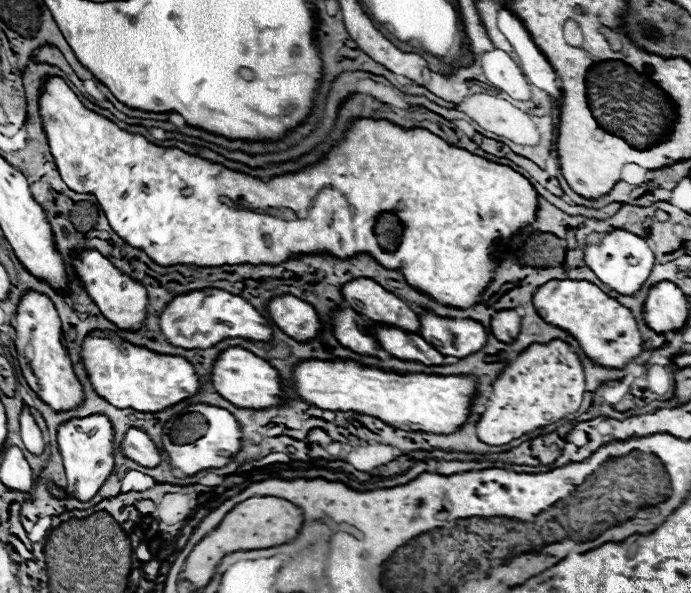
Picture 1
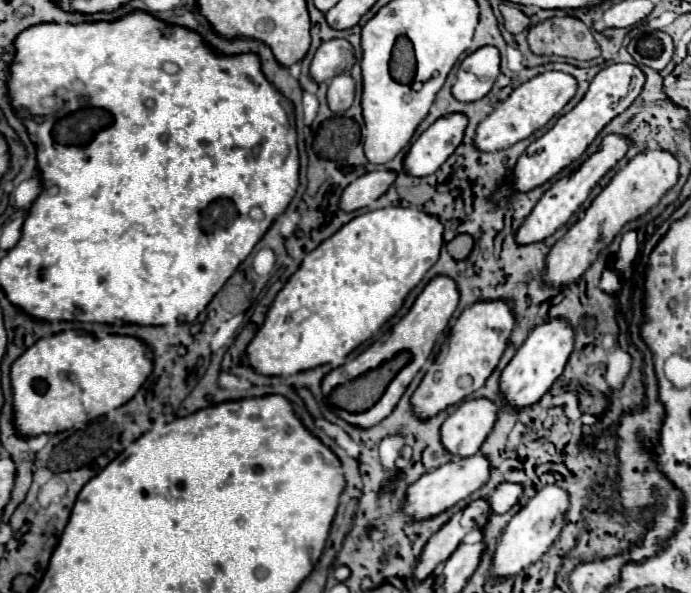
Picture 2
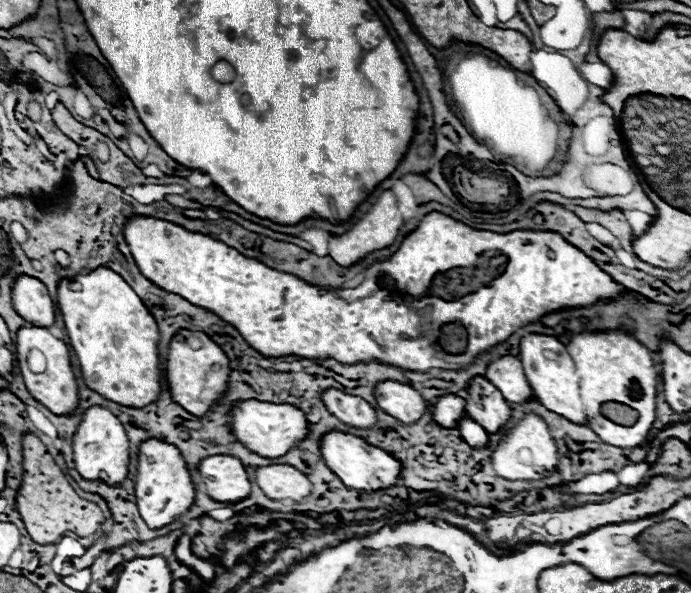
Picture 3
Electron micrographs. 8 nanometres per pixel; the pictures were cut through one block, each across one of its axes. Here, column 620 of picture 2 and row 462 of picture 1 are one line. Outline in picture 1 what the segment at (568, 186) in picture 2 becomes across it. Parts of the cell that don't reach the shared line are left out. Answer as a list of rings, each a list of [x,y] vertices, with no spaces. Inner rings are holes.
[[[130,428],[120,442],[120,450],[126,458],[132,458],[134,462],[140,462],[140,466],[158,466],[160,452],[156,444],[150,440],[150,436],[138,428]]]

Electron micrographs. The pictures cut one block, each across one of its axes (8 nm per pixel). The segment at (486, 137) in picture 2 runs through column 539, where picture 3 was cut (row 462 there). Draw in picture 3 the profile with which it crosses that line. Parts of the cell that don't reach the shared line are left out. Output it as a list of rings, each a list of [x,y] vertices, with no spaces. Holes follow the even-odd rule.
[[[92,406],[86,410],[74,440],[74,462],[76,470],[80,472],[82,478],[86,480],[98,480],[104,484],[122,484],[128,476],[128,462],[130,462],[130,442],[124,432],[124,426],[120,420],[106,408],[102,406]]]

